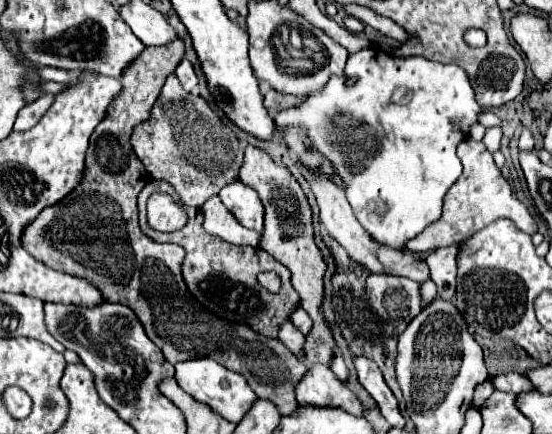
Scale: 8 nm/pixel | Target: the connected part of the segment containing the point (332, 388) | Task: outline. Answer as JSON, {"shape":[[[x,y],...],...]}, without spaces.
{"shape":[[[315,363],[303,379],[295,387],[297,403],[301,405],[321,405],[321,407],[341,407],[351,415],[361,415],[361,401],[341,383],[333,371],[323,365]]]}

